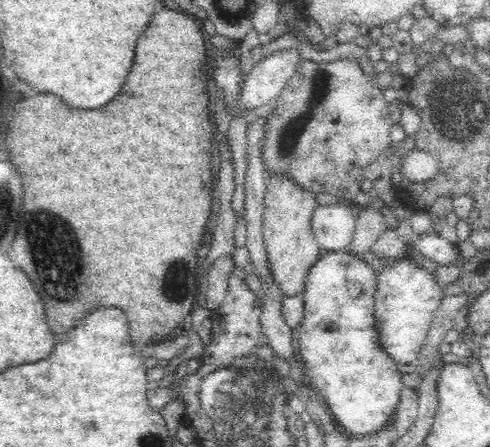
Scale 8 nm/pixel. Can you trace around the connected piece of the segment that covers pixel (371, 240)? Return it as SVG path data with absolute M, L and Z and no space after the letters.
M369 205L357 208L356 232L352 245L347 249L348 255L362 256L388 230L384 211L376 211Z

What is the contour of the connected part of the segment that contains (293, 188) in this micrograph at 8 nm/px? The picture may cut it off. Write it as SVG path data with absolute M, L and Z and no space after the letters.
M272 171L268 174L265 186L263 235L272 271L286 295L303 294L308 274L322 256L311 227L312 216L318 206L316 193L298 185L284 171Z

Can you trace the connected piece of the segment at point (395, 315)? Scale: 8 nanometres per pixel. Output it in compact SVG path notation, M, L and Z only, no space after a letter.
M406 255L386 264L377 275L375 323L380 344L398 366L415 364L422 354L437 310L442 306L440 288L426 268Z

